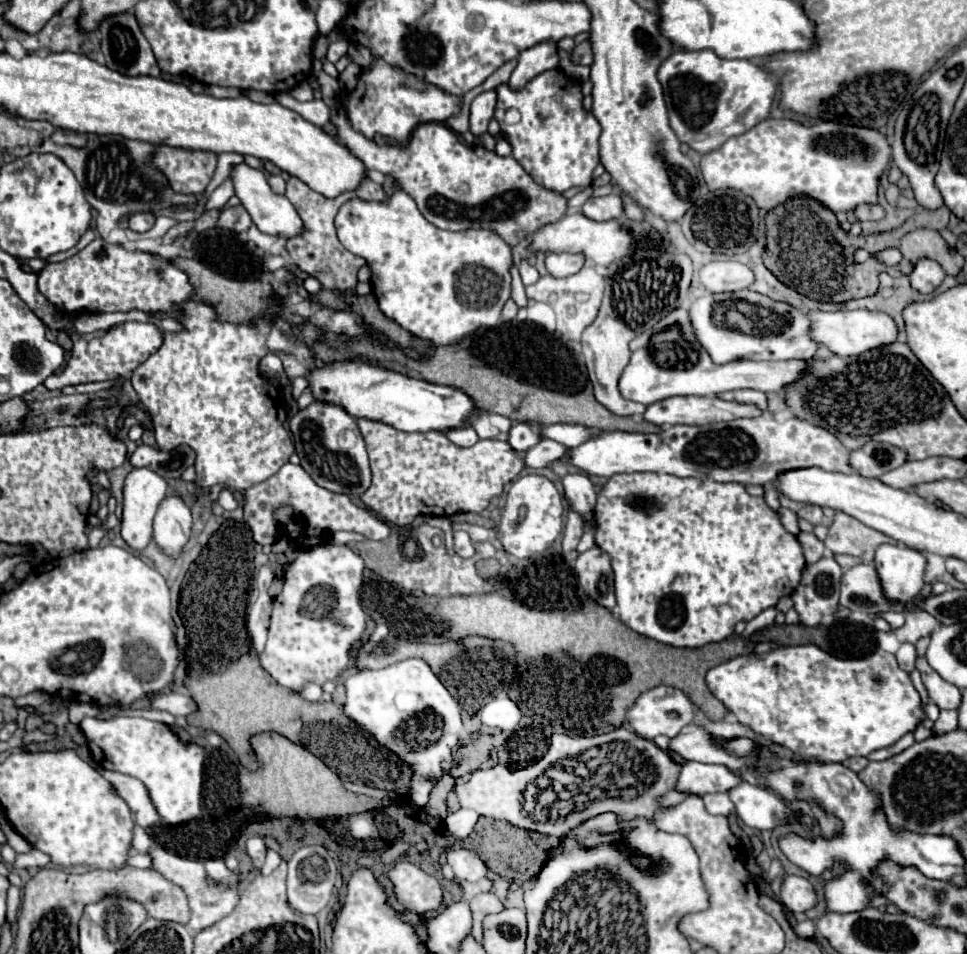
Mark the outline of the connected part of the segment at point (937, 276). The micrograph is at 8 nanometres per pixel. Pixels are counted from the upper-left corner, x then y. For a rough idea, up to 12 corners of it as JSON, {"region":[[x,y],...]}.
{"region":[[919,258],[909,274],[911,286],[933,292],[945,278],[935,260]]}

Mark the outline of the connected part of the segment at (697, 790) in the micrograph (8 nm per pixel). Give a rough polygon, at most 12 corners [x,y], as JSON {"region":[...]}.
{"region":[[685,762],[675,790],[727,792],[741,780],[725,766]]}

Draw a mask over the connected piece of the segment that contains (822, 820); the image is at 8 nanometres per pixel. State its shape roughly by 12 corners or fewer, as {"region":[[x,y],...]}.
{"region":[[811,802],[821,834],[831,838],[841,830],[841,822]]}

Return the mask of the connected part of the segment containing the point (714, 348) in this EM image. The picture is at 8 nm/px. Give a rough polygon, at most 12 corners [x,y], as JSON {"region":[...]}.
{"region":[[751,290],[689,306],[715,364],[807,360],[805,314]]}

